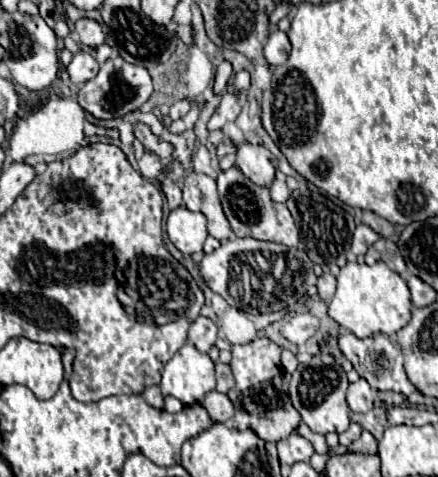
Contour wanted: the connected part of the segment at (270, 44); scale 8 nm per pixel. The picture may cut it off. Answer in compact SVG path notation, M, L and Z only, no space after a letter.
M273 30L265 44L265 60L269 62L269 66L285 64L289 58L289 52L291 52L291 42L287 34L281 30Z

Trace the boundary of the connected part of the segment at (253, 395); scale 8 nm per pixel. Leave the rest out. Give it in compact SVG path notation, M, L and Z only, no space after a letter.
M283 372L283 374L275 376L273 380L269 380L265 384L259 384L257 388L251 388L237 402L235 416L233 416L233 426L239 428L239 430L251 428L265 442L279 442L279 440L287 438L301 422L301 416L295 410L295 406L291 404L291 398L289 398L289 380L291 380L291 374Z

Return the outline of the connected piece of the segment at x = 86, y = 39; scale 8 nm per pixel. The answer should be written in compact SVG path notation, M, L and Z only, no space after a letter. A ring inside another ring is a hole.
M79 18L75 22L75 32L79 34L81 44L87 48L97 48L99 44L105 42L105 34L103 34L99 22L95 22L91 18Z

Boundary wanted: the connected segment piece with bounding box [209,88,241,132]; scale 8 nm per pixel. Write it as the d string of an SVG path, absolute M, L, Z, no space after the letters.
M229 88L227 94L223 94L223 100L221 100L219 108L215 110L215 114L213 114L211 120L209 120L209 130L211 130L211 132L213 132L213 130L219 130L219 128L221 128L225 122L229 122L229 120L235 120L237 114L241 112L241 96L235 94L235 92L237 92L237 90Z

